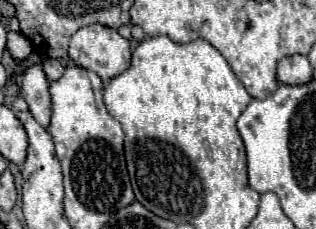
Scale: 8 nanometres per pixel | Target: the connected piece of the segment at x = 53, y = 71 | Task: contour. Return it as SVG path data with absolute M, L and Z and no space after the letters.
M46 59L46 61L42 63L42 67L44 67L46 77L48 77L50 83L56 81L56 79L60 79L62 73L64 73L64 67L62 67L62 63L60 63L58 59Z

